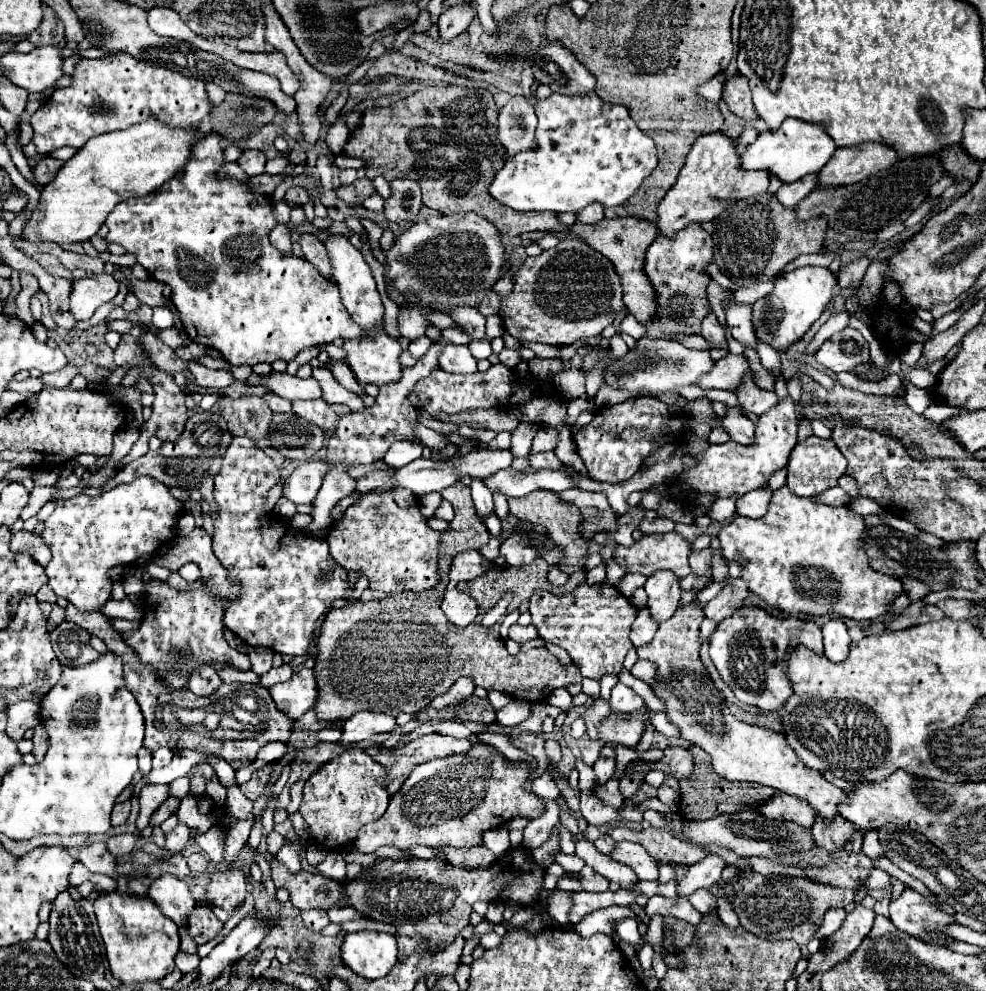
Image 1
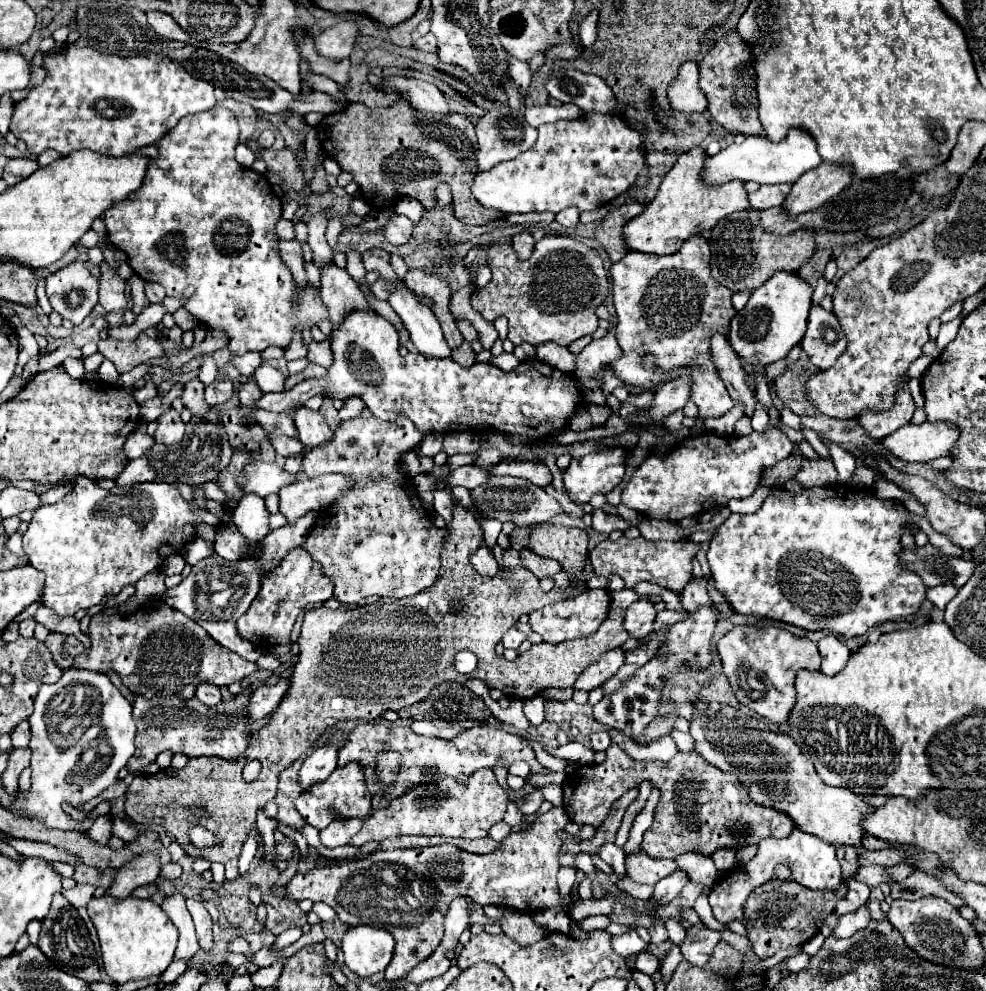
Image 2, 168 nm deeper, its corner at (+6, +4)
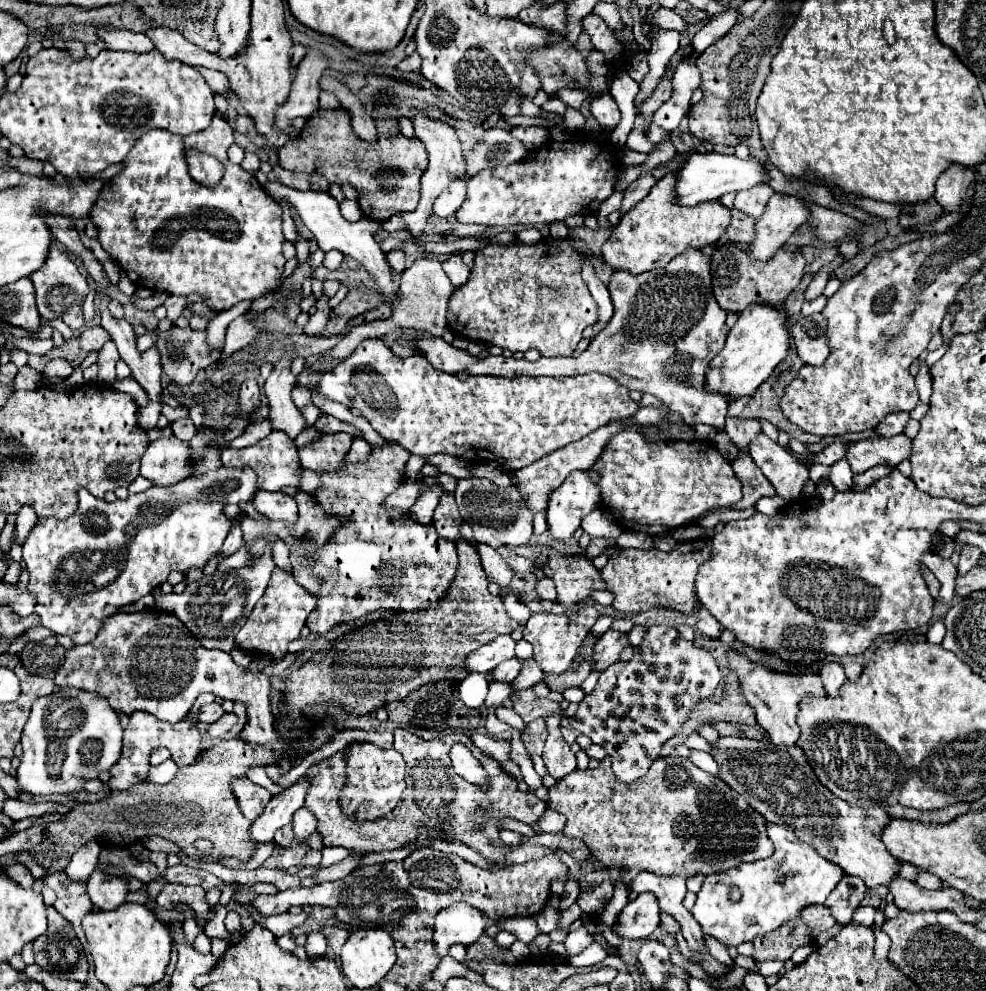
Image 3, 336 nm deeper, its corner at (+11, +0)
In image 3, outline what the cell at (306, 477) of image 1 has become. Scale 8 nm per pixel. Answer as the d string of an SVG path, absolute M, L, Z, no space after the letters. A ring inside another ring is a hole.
M219 467L217 471L189 477L171 487L151 487L143 493L129 493L125 501L117 499L113 503L93 497L87 489L79 489L79 505L71 517L67 517L65 521L59 521L55 517L39 519L23 543L23 563L29 571L29 587L37 595L35 613L41 617L43 627L51 629L57 635L69 635L75 645L89 643L97 635L105 617L115 615L119 607L135 603L143 595L163 585L171 571L185 573L191 567L205 567L207 559L221 549L225 537L233 527L233 524L225 524L223 507L227 503L247 503L255 497L257 491L257 475L255 471L251 471L251 467ZM99 551L115 551L115 559L123 561L123 571L113 583L105 587L95 587L91 583L67 583L65 587L61 587L57 583L57 569L65 559L77 559L77 565L81 567L81 559L91 559L91 555Z

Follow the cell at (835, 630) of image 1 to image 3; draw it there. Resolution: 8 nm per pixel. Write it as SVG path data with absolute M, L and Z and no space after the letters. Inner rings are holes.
M837 661L823 663L823 665L819 667L819 675L821 675L821 679L823 679L823 685L825 685L827 695L837 695L839 687L841 687L843 681L847 679L847 677L845 677L845 671L843 671L843 665L837 663Z

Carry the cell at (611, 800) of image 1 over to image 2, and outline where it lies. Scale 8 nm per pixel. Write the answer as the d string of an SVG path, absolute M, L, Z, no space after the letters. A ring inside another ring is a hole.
M610 745L606 749L604 763L578 767L566 777L562 785L564 809L570 821L600 827L612 803L626 791L638 789L642 781L650 781L652 787L660 791L660 799L654 809L654 823L640 843L640 849L654 859L674 859L690 851L712 857L718 849L738 851L766 837L782 839L794 829L788 815L752 803L746 787L742 787L734 775L712 767L698 753L676 753L670 761L634 761L618 745Z

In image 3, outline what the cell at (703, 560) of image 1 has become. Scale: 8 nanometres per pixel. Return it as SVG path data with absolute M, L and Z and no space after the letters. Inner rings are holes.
M703 605L695 611L695 617L697 617L697 629L699 629L703 635L713 637L713 639L717 639L717 637L721 635L723 625L721 625L719 621L715 621L713 615L711 615Z

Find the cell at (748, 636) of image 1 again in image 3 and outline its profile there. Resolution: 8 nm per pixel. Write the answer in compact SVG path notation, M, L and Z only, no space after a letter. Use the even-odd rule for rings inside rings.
M735 649L727 651L727 659L729 659L729 671L735 673L739 679L739 691L743 699L755 709L757 723L767 731L769 739L775 745L795 745L795 741L799 739L799 727L795 723L799 701L805 695L825 695L819 675L813 671L799 671L799 673L775 671L769 669L767 665L749 661Z

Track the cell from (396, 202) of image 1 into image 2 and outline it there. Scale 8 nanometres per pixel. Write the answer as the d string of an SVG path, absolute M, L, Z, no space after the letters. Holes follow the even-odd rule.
M394 215L392 221L384 227L384 237L392 243L392 245L404 245L408 243L410 235L412 235L414 223L402 215Z

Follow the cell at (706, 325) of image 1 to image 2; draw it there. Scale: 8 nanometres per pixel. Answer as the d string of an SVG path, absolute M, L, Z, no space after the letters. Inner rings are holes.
M712 335L712 359L718 367L720 379L724 381L730 397L734 401L740 401L744 405L744 415L752 417L752 411L756 409L754 405L754 391L746 383L746 371L740 363L740 359L732 353L728 347L728 341L724 335Z

